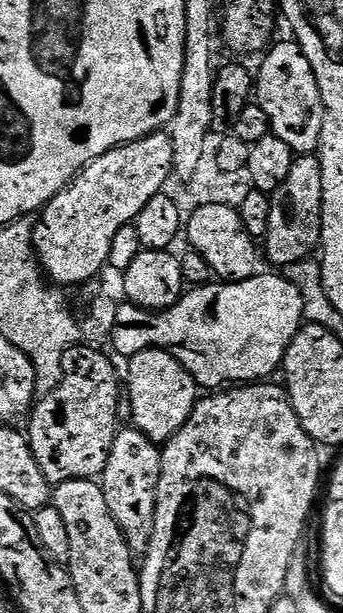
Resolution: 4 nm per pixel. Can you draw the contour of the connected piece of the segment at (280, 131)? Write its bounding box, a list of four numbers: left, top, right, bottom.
[254,40,324,156]

